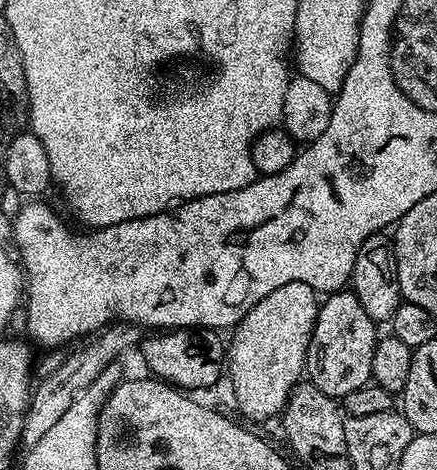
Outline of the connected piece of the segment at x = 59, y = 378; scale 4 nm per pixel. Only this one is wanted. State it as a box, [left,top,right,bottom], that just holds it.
[22,322,143,446]

